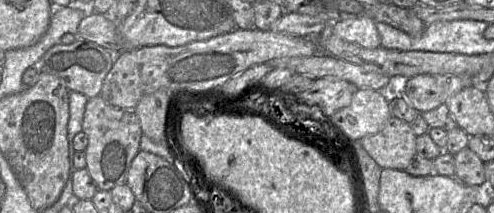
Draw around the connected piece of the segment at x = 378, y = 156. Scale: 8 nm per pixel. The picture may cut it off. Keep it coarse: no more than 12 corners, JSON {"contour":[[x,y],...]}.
{"contour":[[391,116],[359,142],[382,169],[405,171],[417,154],[409,123]]}

